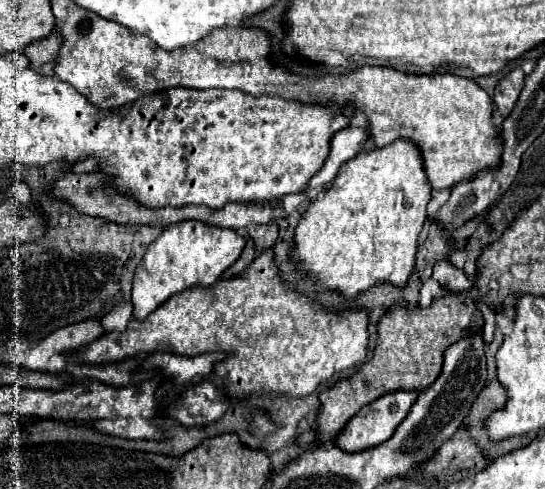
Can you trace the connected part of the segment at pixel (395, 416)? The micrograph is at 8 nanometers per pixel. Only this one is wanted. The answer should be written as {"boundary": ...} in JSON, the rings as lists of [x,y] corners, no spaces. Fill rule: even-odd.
{"boundary":[[[397,391],[397,393],[389,393],[389,395],[383,395],[379,399],[375,399],[373,403],[365,405],[365,409],[361,409],[361,413],[357,413],[347,425],[345,429],[337,435],[335,439],[335,445],[343,451],[349,451],[349,453],[357,453],[357,451],[363,451],[363,449],[369,449],[369,447],[375,447],[383,441],[387,441],[395,427],[407,417],[411,405],[415,403],[417,399],[417,391]]]}

